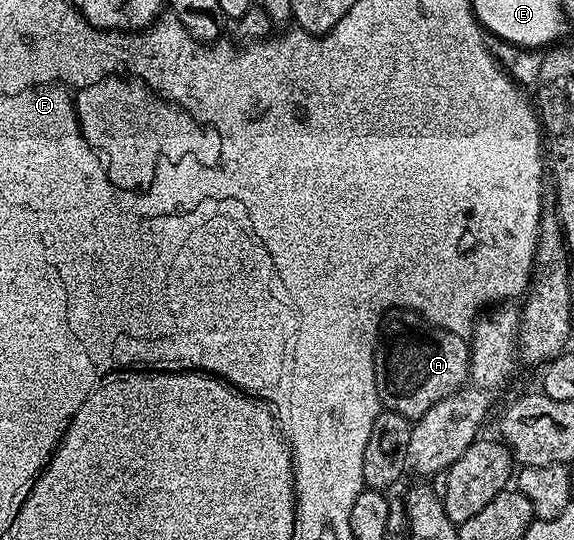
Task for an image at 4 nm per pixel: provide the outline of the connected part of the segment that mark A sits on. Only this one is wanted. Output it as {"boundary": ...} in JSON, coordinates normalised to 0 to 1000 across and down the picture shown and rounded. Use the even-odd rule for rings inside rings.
{"boundary":[[[690,570],[667,583],[660,637],[653,644],[653,717],[662,746],[681,761],[718,778],[733,772],[754,750],[815,713],[821,698],[821,643],[815,628],[767,604],[754,604],[732,581]]]}

